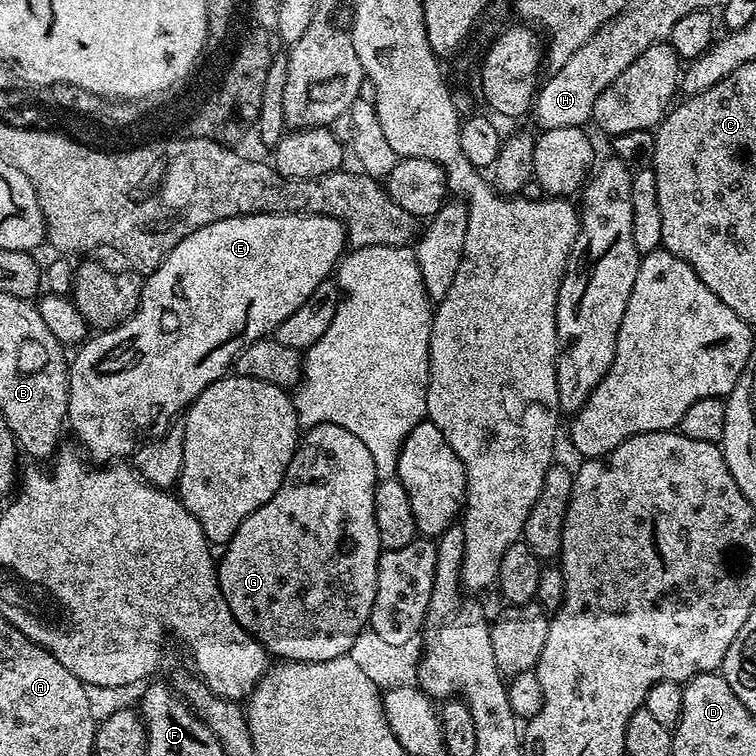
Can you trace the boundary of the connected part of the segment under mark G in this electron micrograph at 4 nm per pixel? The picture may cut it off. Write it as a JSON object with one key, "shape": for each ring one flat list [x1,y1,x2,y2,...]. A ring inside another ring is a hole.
{"shape":[[316,424,307,429,300,437,300,443,296,446,296,453,286,466,286,474,282,478,282,486,234,534,234,538,223,549,224,557,218,560,218,575,220,589,226,598,226,606,230,606,230,614,238,618,238,622,260,645,273,657,281,661,300,661,302,663,326,662,327,659,338,658,340,655,349,655,354,646,355,639,361,631,369,627,368,619,374,606,374,594,378,582,378,562,380,561,381,547,378,538,378,522,374,522,374,494,378,477,374,470,374,458,370,458,370,450,366,450,365,444,350,434,350,430,342,430,342,426,333,424]]}

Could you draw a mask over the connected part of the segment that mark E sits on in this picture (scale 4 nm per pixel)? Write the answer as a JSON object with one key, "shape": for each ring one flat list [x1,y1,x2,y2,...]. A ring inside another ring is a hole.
{"shape":[[254,214,253,216,235,216,226,218,222,222,214,222,210,226,202,226,194,230,194,234,186,234,178,246,166,254,166,258,155,270,147,273,144,280,144,288,140,292,140,305,136,307,136,313,126,322,122,322,116,328,97,331,89,335,83,344,75,349,76,357,71,357,68,365,68,418,67,427,72,428,75,443,86,453,89,461,104,466,109,462,120,462,123,458,131,457,132,453,140,447,142,441,155,440,157,436,163,436,174,421,216,380,221,380,225,374,235,365,240,351,250,346,256,340,271,337,281,322,290,318,322,281,333,275,334,269,339,265,346,252,346,237,344,227,340,220,329,216,283,216,282,214]]}

